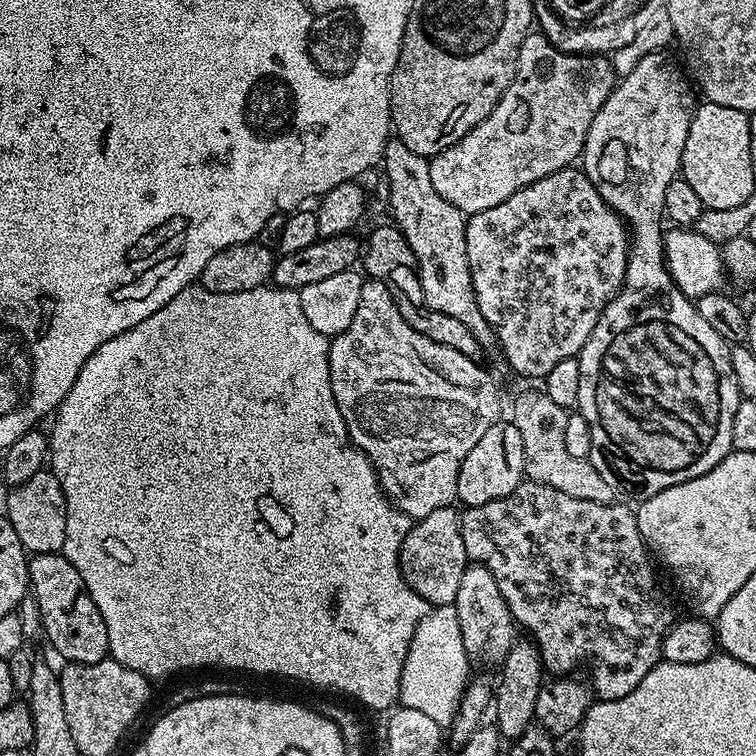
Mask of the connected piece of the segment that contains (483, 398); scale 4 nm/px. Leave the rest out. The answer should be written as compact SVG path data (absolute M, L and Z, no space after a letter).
M365 279L364 289L360 294L360 305L358 306L350 326L337 336L331 337L328 346L328 365L330 366L330 382L334 390L334 398L338 402L338 410L346 422L348 437L352 444L360 452L366 454L368 461L376 467L376 476L380 480L380 489L388 497L393 508L405 512L413 521L422 520L426 514L434 514L434 510L447 508L456 500L458 490L458 470L462 470L462 461L470 449L478 443L478 438L490 430L497 420L501 419L500 396L496 393L496 384L479 368L476 360L466 358L466 354L458 354L458 350L450 350L450 346L442 346L438 342L430 342L426 334L418 334L406 318L398 310L390 290L380 280Z

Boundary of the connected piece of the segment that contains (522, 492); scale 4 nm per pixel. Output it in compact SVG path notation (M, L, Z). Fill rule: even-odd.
M525 479L510 494L506 494L494 502L486 502L482 506L465 507L463 511L459 513L460 529L462 530L462 543L466 545L469 561L473 564L486 566L486 570L490 570L490 574L494 574L494 578L498 582L498 590L510 610L513 621L523 631L525 628L529 632L525 633L540 649L540 661L549 673L572 674L575 673L572 671L579 664L592 660L590 687L593 693L600 700L613 700L614 698L626 698L626 694L630 694L630 690L634 690L638 686L638 682L642 682L642 678L646 678L646 674L650 674L650 670L654 670L654 666L661 663L664 636L674 623L674 615L672 616L672 608L668 605L663 590L656 588L656 572L652 569L654 560L638 530L636 513L631 507L628 509L626 505L619 504L619 502L599 504L586 498L576 498L570 494L562 494L562 490L554 490L554 486L546 486L538 483L537 480Z

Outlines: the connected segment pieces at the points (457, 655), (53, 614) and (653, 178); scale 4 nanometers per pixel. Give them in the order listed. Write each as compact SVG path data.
M450 604L433 607L420 620L408 644L408 653L400 675L399 703L410 710L427 714L438 722L441 729L451 729L460 709L460 699L470 683L470 661L466 646L462 644L462 626L458 626L458 614Z
M37 552L29 559L28 578L30 594L37 600L41 611L43 639L52 643L52 648L61 656L61 661L70 664L93 664L109 659L110 638L106 634L106 622L102 622L102 614L98 614L98 606L94 606L94 598L90 598L87 586L82 582L82 574L74 570L74 566L60 552Z
M664 50L646 54L646 58L642 58L642 62L638 62L638 66L634 66L634 70L630 70L630 74L619 77L616 87L606 98L602 110L598 110L598 114L594 114L594 122L590 122L590 130L586 134L582 153L583 172L590 178L590 182L594 182L600 197L619 214L620 219L630 229L630 267L627 269L627 272L629 271L628 281L621 286L620 293L617 296L613 295L609 299L590 334L590 338L586 338L586 346L582 346L580 351L578 370L582 375L578 386L576 408L582 414L582 418L586 418L586 422L590 422L590 438L592 439L590 459L594 470L598 470L598 474L602 474L602 478L606 478L609 484L613 486L621 484L626 491L633 492L636 498L653 496L670 486L681 484L690 478L698 478L714 466L718 466L718 462L722 462L722 458L726 458L729 452L733 451L730 442L730 425L734 422L734 410L738 410L738 402L742 398L738 386L734 382L734 370L730 366L732 348L729 341L723 340L718 334L718 330L714 330L714 326L710 326L710 322L706 322L706 318L702 318L702 314L698 314L695 303L689 296L682 294L682 290L674 282L672 275L668 273L668 266L664 262L665 233L660 232L660 220L665 219L666 186L670 186L670 182L677 179L680 172L680 159L682 158L682 150L686 146L686 134L690 130L692 114L698 107L698 100L692 97L693 85L686 75L685 69L683 67L680 69L667 56L668 54Z

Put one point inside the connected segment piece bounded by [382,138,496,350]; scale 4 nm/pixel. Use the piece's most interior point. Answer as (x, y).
(435, 229)

